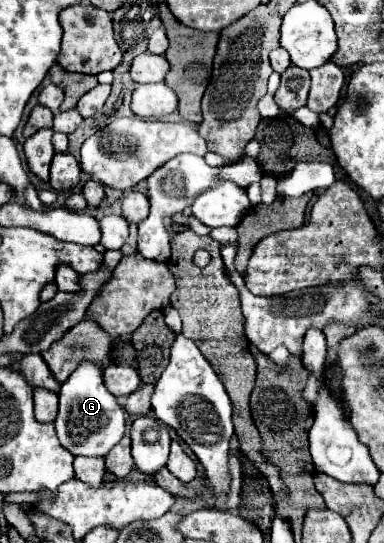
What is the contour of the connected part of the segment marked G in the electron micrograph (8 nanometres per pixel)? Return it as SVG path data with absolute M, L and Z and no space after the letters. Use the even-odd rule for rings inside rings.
M82 361L60 387L60 411L54 421L58 439L72 455L104 457L124 437L124 409L102 381L102 367L94 361Z

